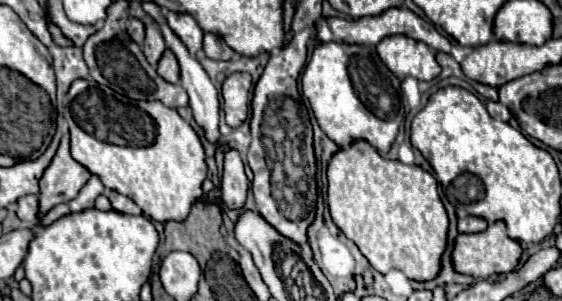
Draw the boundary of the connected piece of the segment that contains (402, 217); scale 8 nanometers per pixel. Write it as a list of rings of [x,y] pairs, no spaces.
[[[358,140],[350,148],[336,152],[328,164],[328,206],[334,224],[360,248],[380,274],[396,268],[416,282],[428,282],[440,274],[440,262],[448,242],[448,214],[438,196],[436,178],[420,166],[386,160],[368,142]]]

